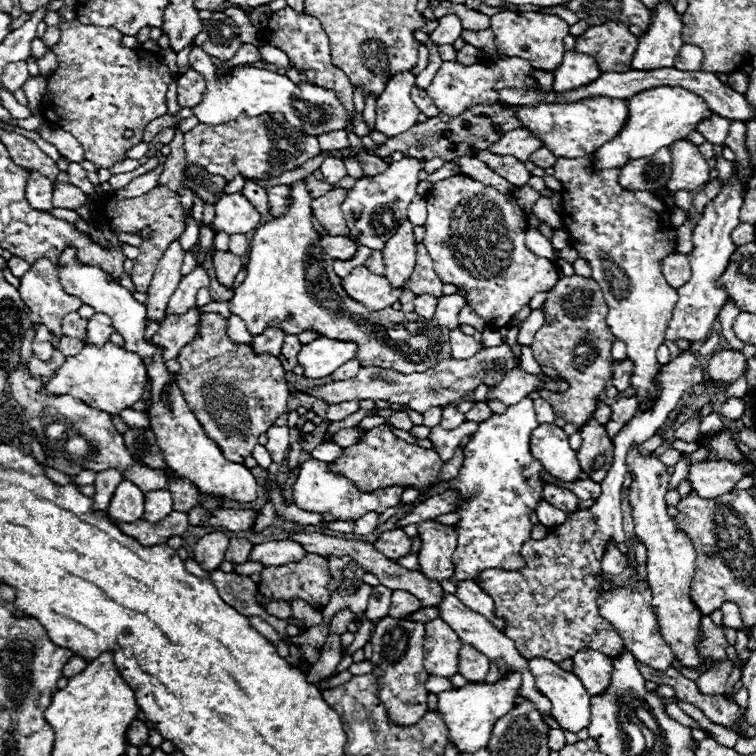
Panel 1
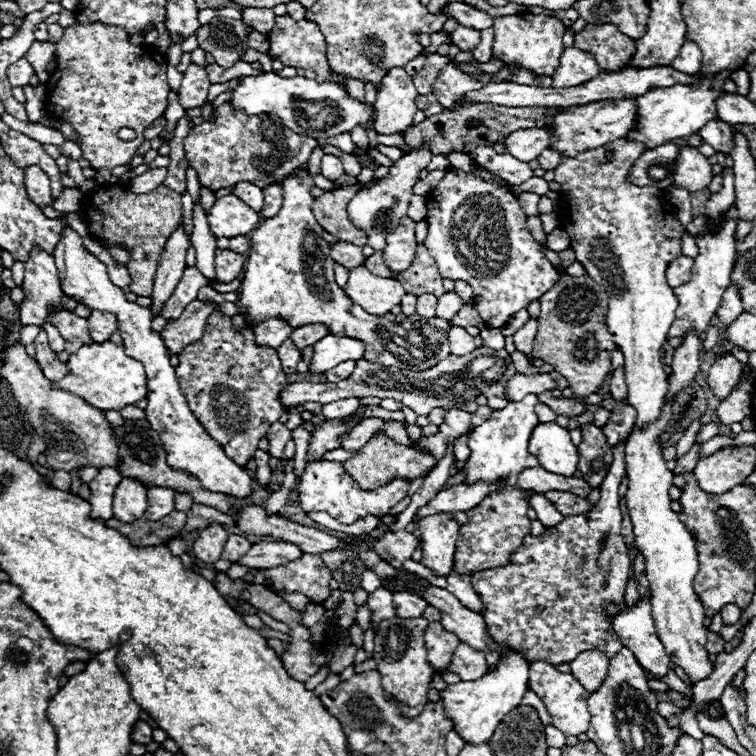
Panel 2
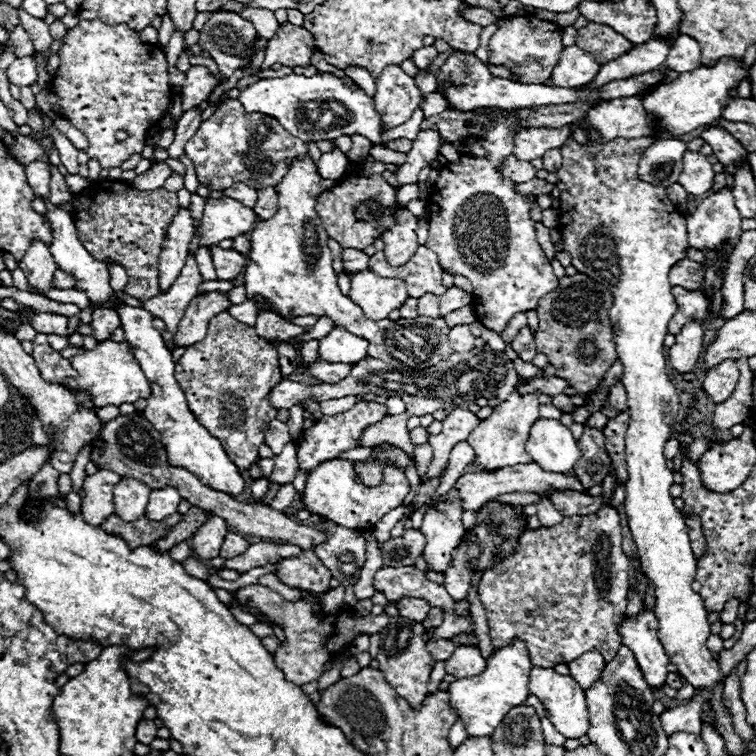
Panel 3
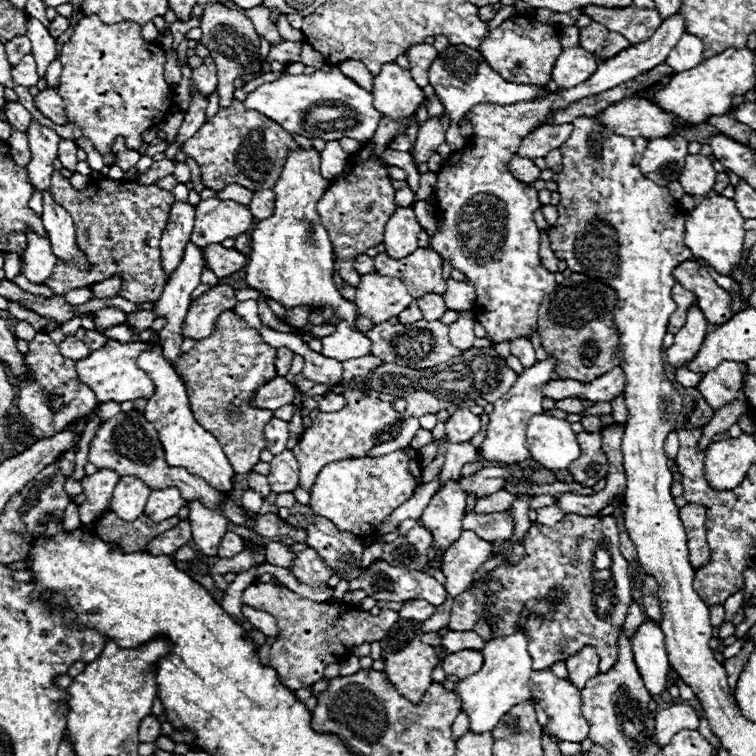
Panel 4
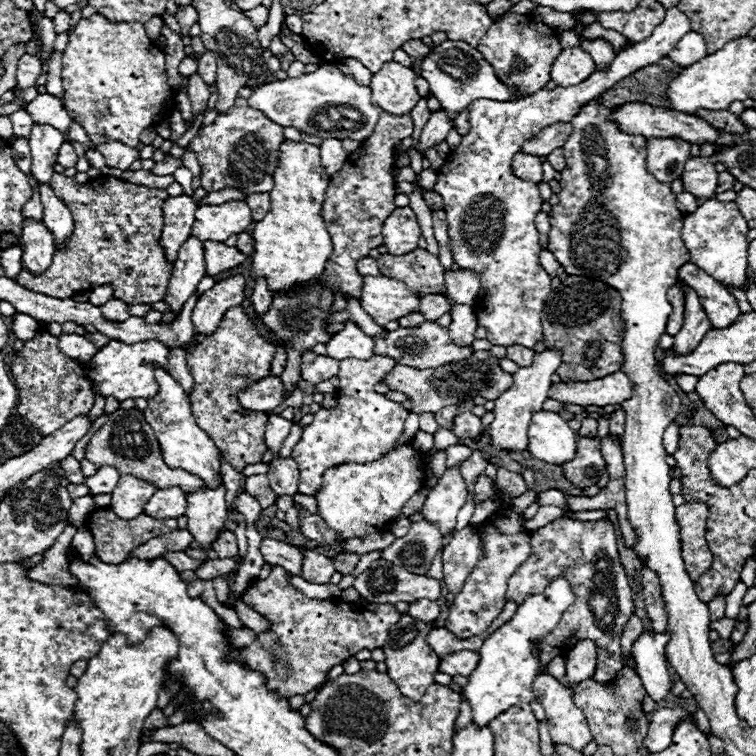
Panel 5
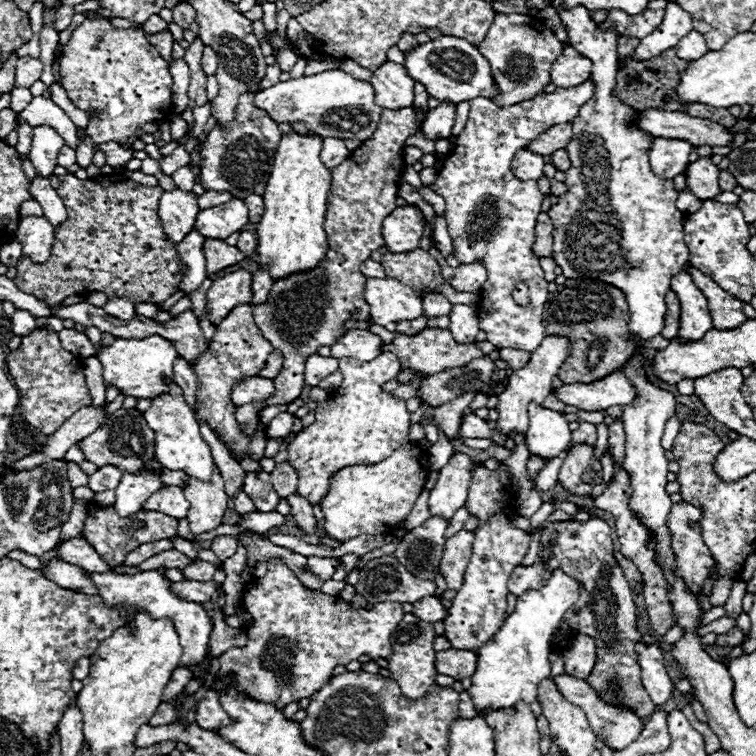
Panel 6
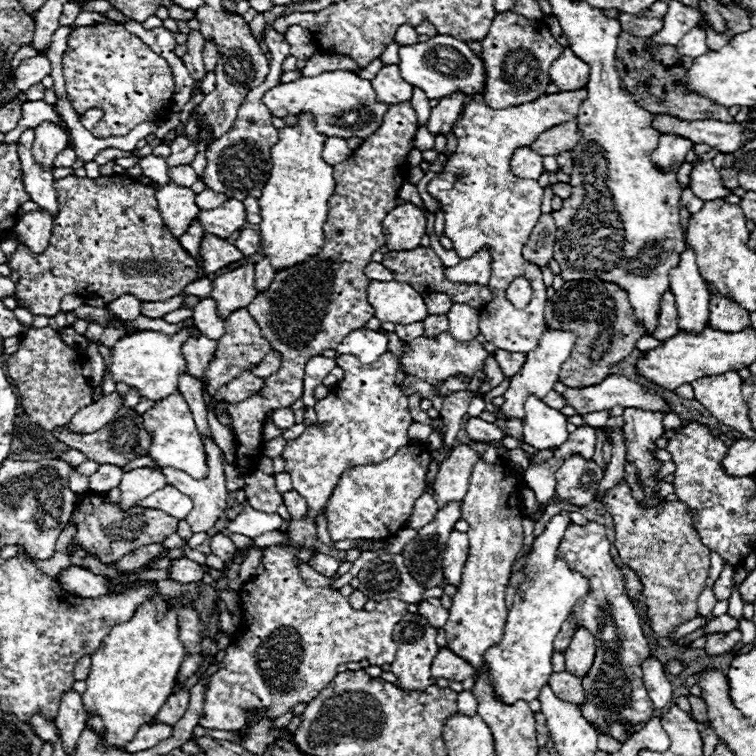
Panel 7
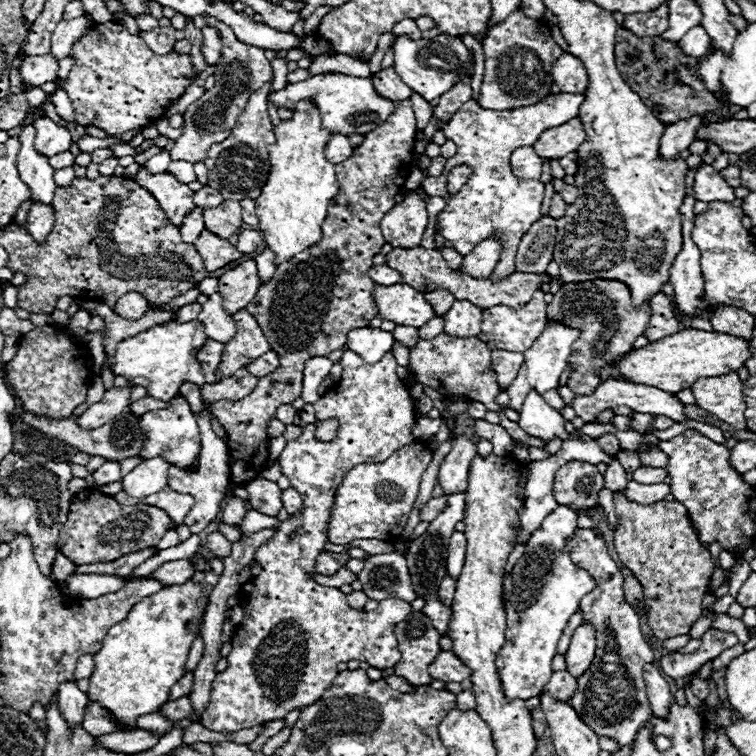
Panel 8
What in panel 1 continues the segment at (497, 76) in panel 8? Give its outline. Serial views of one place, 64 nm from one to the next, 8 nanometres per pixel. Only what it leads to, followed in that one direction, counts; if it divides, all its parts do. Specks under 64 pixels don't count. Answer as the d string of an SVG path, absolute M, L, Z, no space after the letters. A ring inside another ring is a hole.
M500 12L490 18L490 28L496 38L496 50L500 58L518 56L530 60L536 70L554 72L564 54L564 36L568 34L568 24L552 14L538 14L538 12Z

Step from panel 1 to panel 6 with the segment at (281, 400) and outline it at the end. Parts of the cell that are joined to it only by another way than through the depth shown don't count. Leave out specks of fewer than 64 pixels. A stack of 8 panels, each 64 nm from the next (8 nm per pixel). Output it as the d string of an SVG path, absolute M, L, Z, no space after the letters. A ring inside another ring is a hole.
M244 304L240 308L234 308L222 322L220 322L220 332L210 340L210 348L198 358L194 366L194 374L200 380L200 392L198 392L198 412L196 416L200 420L206 420L212 430L222 434L222 440L240 456L240 458L250 458L250 460L260 460L264 456L264 446L266 446L266 436L264 436L264 426L258 424L258 430L252 440L248 440L242 432L240 426L236 424L234 418L234 404L230 400L230 390L232 384L242 380L244 376L256 376L260 372L260 366L266 362L268 354L274 350L268 340L260 334L258 326L254 324L254 318L250 314L250 304Z

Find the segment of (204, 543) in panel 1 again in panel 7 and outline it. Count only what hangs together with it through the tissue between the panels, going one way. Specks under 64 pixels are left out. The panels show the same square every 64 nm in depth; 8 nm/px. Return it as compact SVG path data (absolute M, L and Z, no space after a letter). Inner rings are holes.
M202 436L202 438L204 438L206 466L208 466L208 476L204 480L196 480L196 478L192 478L192 476L188 476L188 474L184 474L184 472L176 470L176 468L170 468L170 466L161 467L149 456L139 456L122 467L123 472L140 467L156 467L164 472L168 484L172 484L174 488L178 488L180 492L184 492L186 496L190 496L192 502L194 502L194 508L188 514L186 522L190 524L190 528L192 528L194 534L196 532L206 532L208 528L212 528L214 522L224 516L224 510L226 510L226 504L228 504L228 490L226 490L226 476L224 476L224 464L222 464L222 450L220 450L220 446L212 438L208 438L208 436Z

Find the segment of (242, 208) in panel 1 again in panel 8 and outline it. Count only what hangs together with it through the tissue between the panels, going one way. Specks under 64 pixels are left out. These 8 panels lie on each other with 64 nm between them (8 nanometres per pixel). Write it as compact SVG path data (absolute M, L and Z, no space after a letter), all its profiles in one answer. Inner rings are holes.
M224 200L216 208L204 210L204 224L216 236L232 236L242 226L242 208L236 200Z

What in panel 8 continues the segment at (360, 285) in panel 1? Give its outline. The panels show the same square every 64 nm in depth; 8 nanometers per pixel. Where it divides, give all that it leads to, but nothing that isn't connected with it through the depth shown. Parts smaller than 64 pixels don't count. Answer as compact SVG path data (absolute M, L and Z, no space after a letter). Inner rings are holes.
M376 284L376 304L380 304L380 316L384 320L392 320L402 326L420 328L436 316L424 294L420 294L408 284Z

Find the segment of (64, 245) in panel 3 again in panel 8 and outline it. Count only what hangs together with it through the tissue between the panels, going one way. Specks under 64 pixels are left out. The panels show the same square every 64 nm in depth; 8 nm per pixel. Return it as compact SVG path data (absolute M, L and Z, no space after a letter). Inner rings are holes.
M26 126L20 134L20 152L18 152L18 172L20 178L28 184L32 200L50 204L54 198L54 168L48 164L48 158L38 154L34 148L34 126Z

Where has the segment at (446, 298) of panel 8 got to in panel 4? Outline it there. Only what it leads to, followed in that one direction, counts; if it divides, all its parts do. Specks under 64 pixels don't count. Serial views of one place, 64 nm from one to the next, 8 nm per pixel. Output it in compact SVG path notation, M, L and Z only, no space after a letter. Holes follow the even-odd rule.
M422 296L418 300L418 308L422 310L424 320L440 320L440 316L446 312L442 296Z

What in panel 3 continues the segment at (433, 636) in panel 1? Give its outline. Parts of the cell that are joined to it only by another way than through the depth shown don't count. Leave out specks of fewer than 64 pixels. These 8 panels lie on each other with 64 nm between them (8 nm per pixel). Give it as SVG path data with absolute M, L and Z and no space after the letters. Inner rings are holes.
M432 640L428 642L428 652L432 652L434 660L448 660L454 652L454 644L450 640Z

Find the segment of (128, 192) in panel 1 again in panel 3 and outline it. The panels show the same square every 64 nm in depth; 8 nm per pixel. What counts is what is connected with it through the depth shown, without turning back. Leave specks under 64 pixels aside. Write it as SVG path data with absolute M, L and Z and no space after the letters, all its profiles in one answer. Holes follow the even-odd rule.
M158 162L158 164L152 164L150 170L146 170L144 174L136 176L132 184L138 190L154 190L154 188L160 188L170 174L172 174L172 168L166 162Z

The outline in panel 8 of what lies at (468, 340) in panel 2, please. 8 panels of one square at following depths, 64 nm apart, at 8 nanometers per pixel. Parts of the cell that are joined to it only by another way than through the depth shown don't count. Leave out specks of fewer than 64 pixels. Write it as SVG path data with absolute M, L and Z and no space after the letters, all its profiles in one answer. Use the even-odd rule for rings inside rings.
M454 300L452 308L442 316L444 318L444 334L470 338L482 332L482 308L474 306L468 300Z

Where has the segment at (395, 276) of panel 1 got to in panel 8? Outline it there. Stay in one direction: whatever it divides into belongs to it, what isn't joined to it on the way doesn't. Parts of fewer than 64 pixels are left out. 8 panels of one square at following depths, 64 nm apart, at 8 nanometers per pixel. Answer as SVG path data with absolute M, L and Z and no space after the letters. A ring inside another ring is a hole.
M412 190L404 196L400 204L392 208L380 222L384 240L394 248L416 248L420 246L422 234L428 226L426 202L420 196L420 190Z

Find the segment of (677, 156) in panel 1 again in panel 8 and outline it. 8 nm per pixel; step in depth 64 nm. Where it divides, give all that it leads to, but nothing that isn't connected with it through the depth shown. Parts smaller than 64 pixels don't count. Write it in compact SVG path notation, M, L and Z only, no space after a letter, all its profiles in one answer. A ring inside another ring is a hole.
M702 166L696 172L694 180L694 196L696 200L702 202L732 202L736 200L734 188L726 184L726 180L712 168L712 166Z

